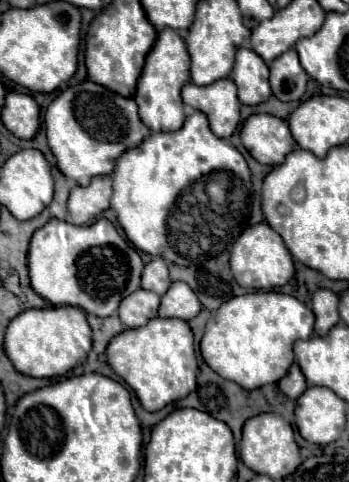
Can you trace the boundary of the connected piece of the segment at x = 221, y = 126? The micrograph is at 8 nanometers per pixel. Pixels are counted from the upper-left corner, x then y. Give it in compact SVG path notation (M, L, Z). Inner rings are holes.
M228 77L218 79L206 87L186 83L182 87L182 101L206 113L210 127L218 137L230 137L240 123L240 101L236 97L236 85Z

